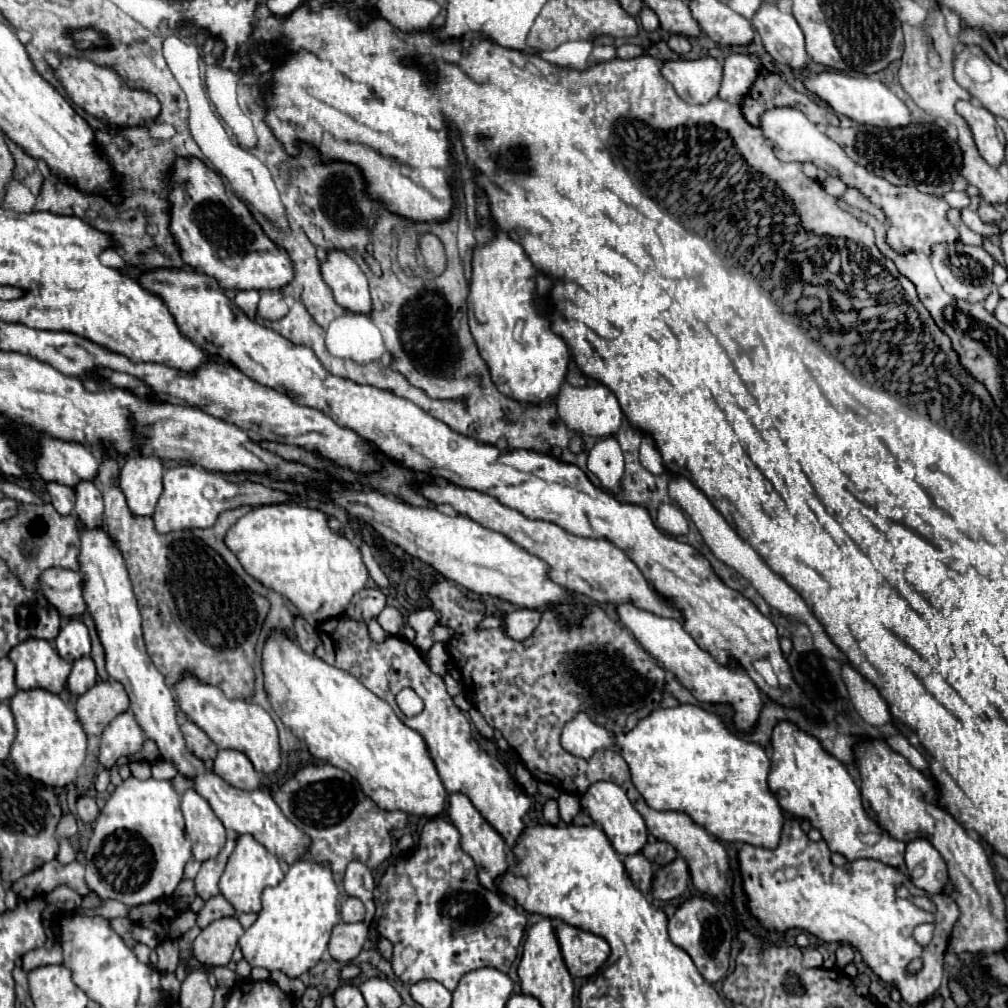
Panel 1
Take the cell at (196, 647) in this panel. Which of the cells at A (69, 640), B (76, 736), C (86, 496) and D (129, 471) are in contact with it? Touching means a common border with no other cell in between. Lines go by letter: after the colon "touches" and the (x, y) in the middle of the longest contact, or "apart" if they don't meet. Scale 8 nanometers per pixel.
A: apart
B: apart
C: touches (103, 501)
D: touches (125, 497)

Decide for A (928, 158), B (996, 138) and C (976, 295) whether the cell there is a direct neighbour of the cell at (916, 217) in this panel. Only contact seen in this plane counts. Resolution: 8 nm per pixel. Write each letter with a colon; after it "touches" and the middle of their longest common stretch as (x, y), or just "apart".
A: touches (872, 170)
B: apart
C: touches (943, 243)

